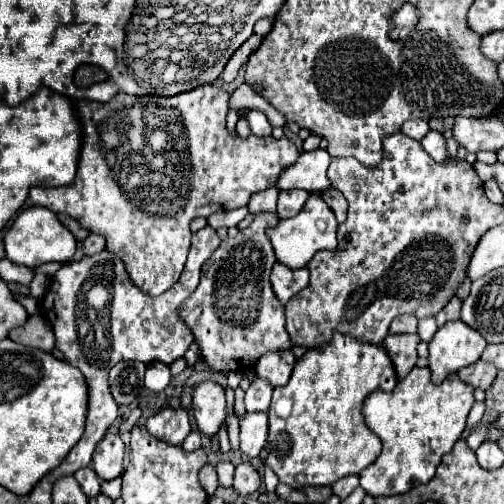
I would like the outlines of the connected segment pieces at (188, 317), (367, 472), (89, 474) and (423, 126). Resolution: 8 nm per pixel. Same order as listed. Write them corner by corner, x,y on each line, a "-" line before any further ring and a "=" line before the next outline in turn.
255,214
253,222
235,238
231,238
231,244
223,242
215,250
215,256
211,256
211,260
203,264
203,276
197,290
179,306
179,318
193,332
203,360
219,372
247,370
253,368
257,364
257,358
261,358
265,352
291,350
291,338
285,330
285,306
277,300
269,280
271,268
277,260
265,230
269,226
275,226
277,222
277,214
=
415,366
403,380
399,380
397,386
393,388
393,392
375,390
365,400
365,422
381,438
383,452
371,466
367,466
365,470
359,472
363,490
377,498
377,496
385,496
385,494
403,494
419,484
427,484
427,480
431,480
431,476
435,476
435,468
439,466
441,456
451,452
455,442
461,438
473,402
475,402
473,388
469,384
463,384
457,374
447,376
447,380
443,380
443,384
433,384
429,368
419,368
419,366
=
81,468
81,470
77,470
75,472
75,478
77,478
77,482
81,484
81,488
83,488
83,492
89,496
89,498
93,498
93,496
97,496
99,494
99,486
101,486
101,480
99,480
99,476
95,476
95,472
93,472
93,468
=
407,120
401,126
401,132
413,140
421,140
429,132
429,124
427,124
427,120

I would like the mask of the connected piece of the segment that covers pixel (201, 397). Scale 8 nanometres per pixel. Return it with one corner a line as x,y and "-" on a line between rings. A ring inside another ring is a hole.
201,382
193,390
193,416
205,436
215,436
227,418
225,390
215,382

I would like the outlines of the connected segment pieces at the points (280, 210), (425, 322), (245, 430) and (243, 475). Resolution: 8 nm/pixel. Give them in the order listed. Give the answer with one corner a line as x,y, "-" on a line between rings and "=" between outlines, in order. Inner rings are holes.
281,190
277,200
277,214
281,218
291,218
299,214
299,210
305,206
309,194
305,190
=
423,318
423,320
419,320
417,332
419,332
419,336
421,336
423,342
428,343
433,338
435,330
437,330
435,318
=
245,414
241,418
241,452
257,458
267,440
267,414
=
239,464
237,466
233,486
239,492
239,496
249,496
249,494
257,492
259,484
261,484
261,476
251,464

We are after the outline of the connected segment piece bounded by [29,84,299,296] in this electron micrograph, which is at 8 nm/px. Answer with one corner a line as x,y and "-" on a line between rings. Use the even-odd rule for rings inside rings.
209,84
209,86
199,86
199,88
195,88
195,90
189,90
189,92
183,92
183,94
177,94
177,96
171,96
171,98
155,98
155,96
129,96
129,94
123,94
123,92
119,92
119,94
115,94
115,98
111,98
111,100
109,100
109,102
105,102
105,104
101,104
101,102
87,102
87,100
79,100
79,102
75,102
75,112
77,112
77,114
79,114
79,116
77,116
77,118
79,118
79,122
81,122
81,128
83,128
83,130
81,130
81,152
79,152
79,162
77,162
77,164
79,164
79,166
77,166
77,176
75,176
75,180
73,180
73,184
69,184
69,186
59,186
59,188
39,188
39,186
33,186
33,188
31,188
31,192
29,192
29,198
31,198
31,202
33,202
33,204
39,204
39,206
47,206
47,208
49,208
49,210
53,210
53,212
55,212
55,214
67,214
67,216
73,216
73,218
75,218
75,220
79,220
79,224
83,224
83,228
87,228
87,230
91,230
91,232
95,232
95,234
103,234
103,236
107,236
107,250
109,250
109,252
115,252
115,254
119,254
119,258
121,258
121,260
123,260
123,262
125,262
125,268
127,268
127,272
129,272
129,276
131,276
131,280
133,280
133,282
135,282
135,284
139,284
139,288
141,288
141,290
143,290
143,292
149,292
149,294
153,294
153,296
155,296
155,294
163,294
163,292
167,292
167,290
169,290
169,288
171,288
171,286
173,286
173,284
175,284
175,280
177,280
177,278
179,278
179,276
181,276
181,272
183,272
183,266
185,266
185,258
187,258
187,252
189,252
189,246
191,246
191,232
189,232
189,222
191,222
191,220
193,220
193,218
195,218
195,216
209,216
209,214
213,214
213,212
217,212
217,210
221,210
221,208
223,208
223,210
235,210
235,208
241,208
241,206
247,206
247,204
249,204
249,198
251,198
251,196
253,196
253,194
257,194
257,192
263,192
263,190
267,190
267,188
269,188
269,186
273,186
273,184
275,184
275,182
277,182
277,180
279,180
279,176
281,176
281,172
283,172
283,170
287,170
287,168
289,168
289,166
291,166
291,164
295,164
295,160
297,160
297,156
299,156
299,152
297,152
297,146
295,146
295,144
293,144
293,142
291,142
291,140
289,140
289,138
287,138
287,136
283,136
283,138
279,138
279,140
277,140
277,138
273,138
273,136
265,136
265,138
263,138
263,136
255,136
255,134
251,134
251,136
247,136
247,138
241,138
241,136
239,136
239,134
237,134
237,132
235,132
235,134
231,134
231,132
229,132
229,130
227,130
227,124
225,124
225,118
227,118
227,108
229,108
229,92
227,92
227,90
223,90
223,88
219,88
219,86
213,86
213,84
-
113,116
147,116
147,120
139,120
139,118
137,118
137,122
135,122
135,124
111,124
111,122
113,122

